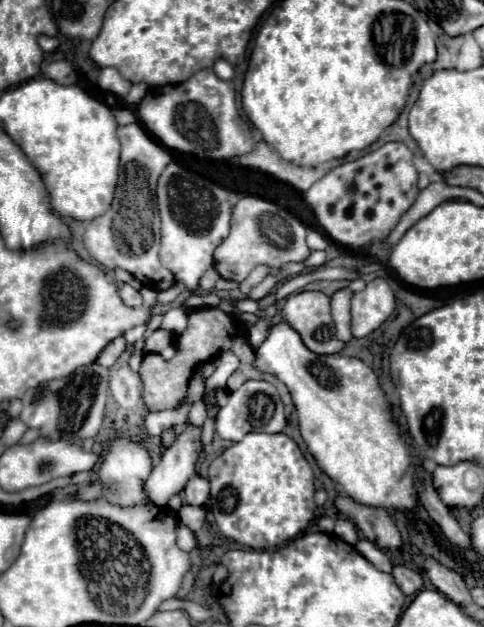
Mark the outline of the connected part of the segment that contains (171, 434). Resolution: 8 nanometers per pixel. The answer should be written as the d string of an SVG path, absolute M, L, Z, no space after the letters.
M184 422L184 424L178 424L178 426L172 426L172 428L168 428L160 438L162 438L162 446L164 448L168 448L168 446L172 446L174 442L176 442L176 438L186 430L186 426L188 426L188 422Z

